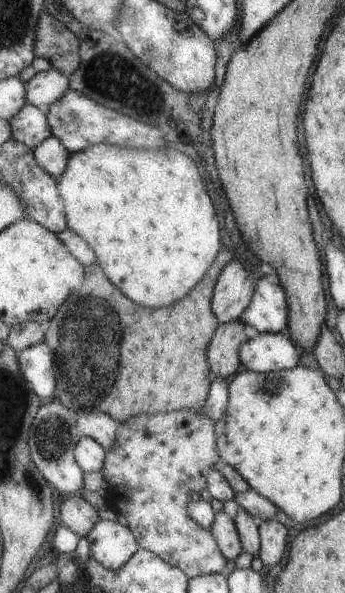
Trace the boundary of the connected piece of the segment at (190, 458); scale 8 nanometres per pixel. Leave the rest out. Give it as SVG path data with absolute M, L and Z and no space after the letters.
M181 409L153 415L135 415L117 425L117 441L111 449L104 451L103 467L99 472L109 485L119 485L118 513L127 519L126 527L137 539L138 548L157 554L162 561L177 567L186 577L197 577L222 573L226 560L218 549L209 529L203 529L187 517L189 491L206 488L206 478L220 460L215 441L214 423L201 410Z

